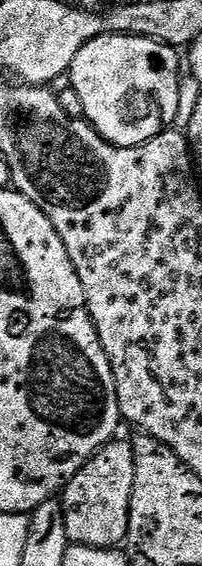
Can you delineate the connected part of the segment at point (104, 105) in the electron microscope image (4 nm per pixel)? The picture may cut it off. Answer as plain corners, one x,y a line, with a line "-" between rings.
108,34
93,38
85,46
81,46
77,58
71,64
69,81
71,80
72,86
75,87
75,96
79,99
80,106
83,107
84,114
82,113
82,115
85,117
86,123
98,130
106,143
113,144
116,148
135,148
139,144
148,144
157,134
161,134
168,126
175,124
177,102
179,101
179,81
181,79
181,73
179,73
179,56
180,53
176,49
156,40
145,38
144,36
112,36

